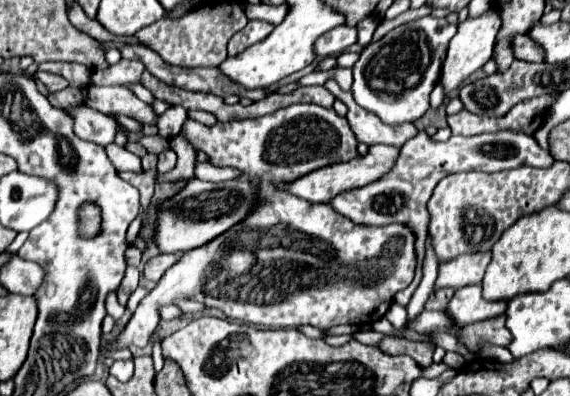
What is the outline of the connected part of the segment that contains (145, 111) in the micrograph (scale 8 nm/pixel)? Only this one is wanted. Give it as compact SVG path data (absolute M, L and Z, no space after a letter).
M89 86L85 92L85 106L99 110L103 114L123 114L149 126L155 126L159 120L159 114L153 110L153 106L141 102L135 94L131 94L125 88L121 90L121 88Z

